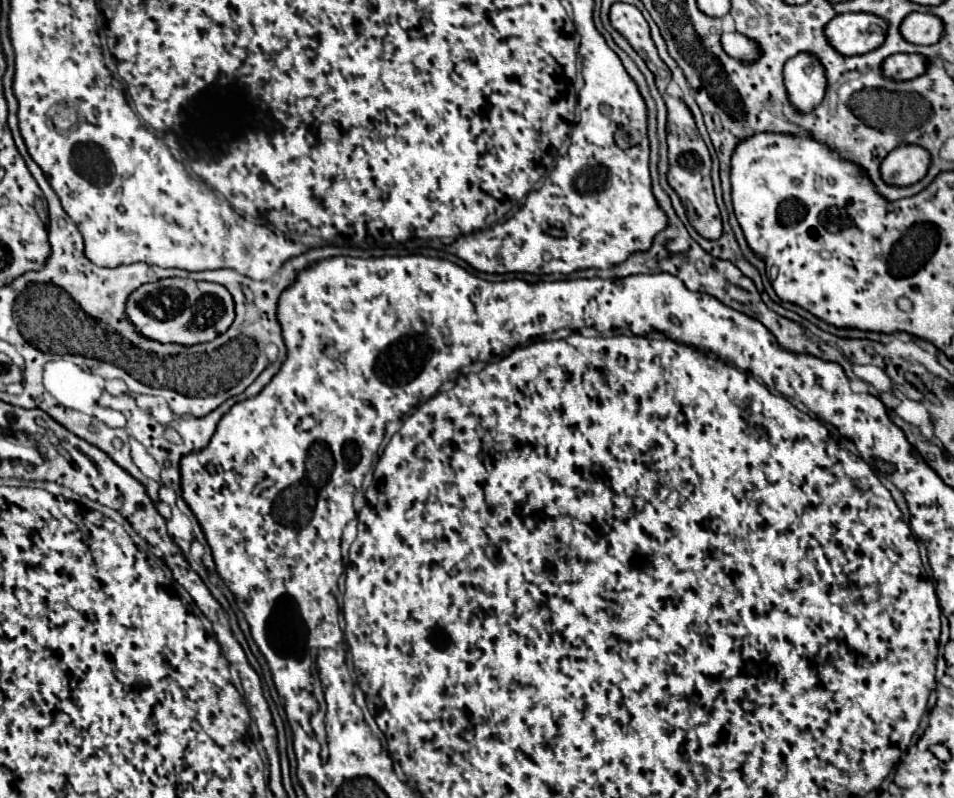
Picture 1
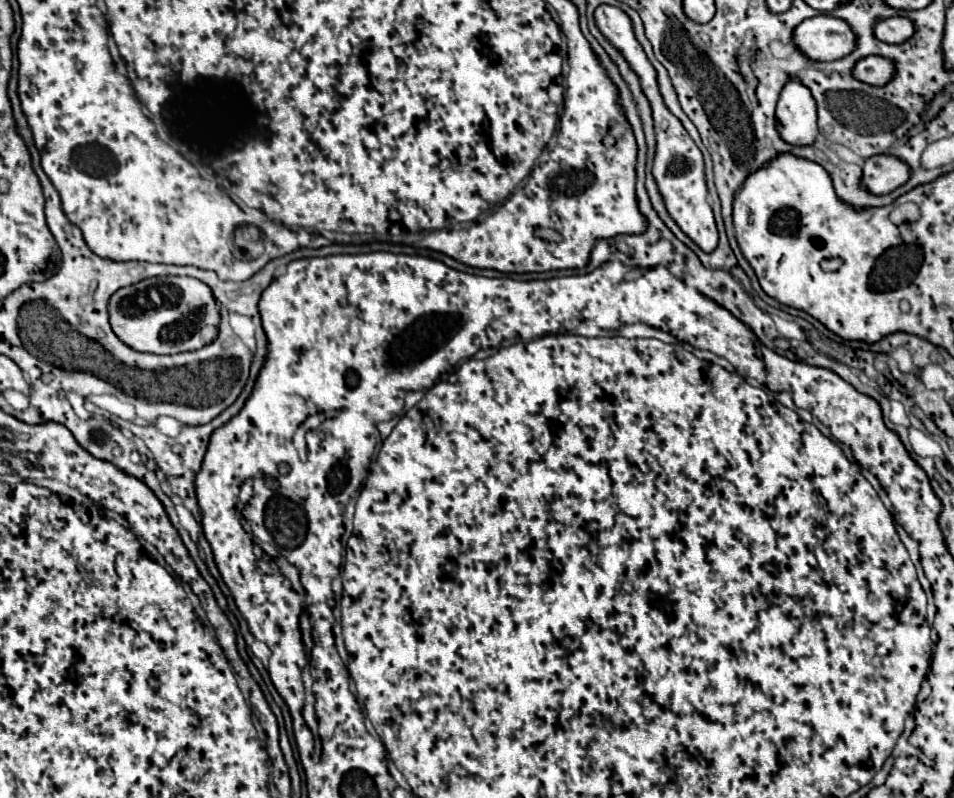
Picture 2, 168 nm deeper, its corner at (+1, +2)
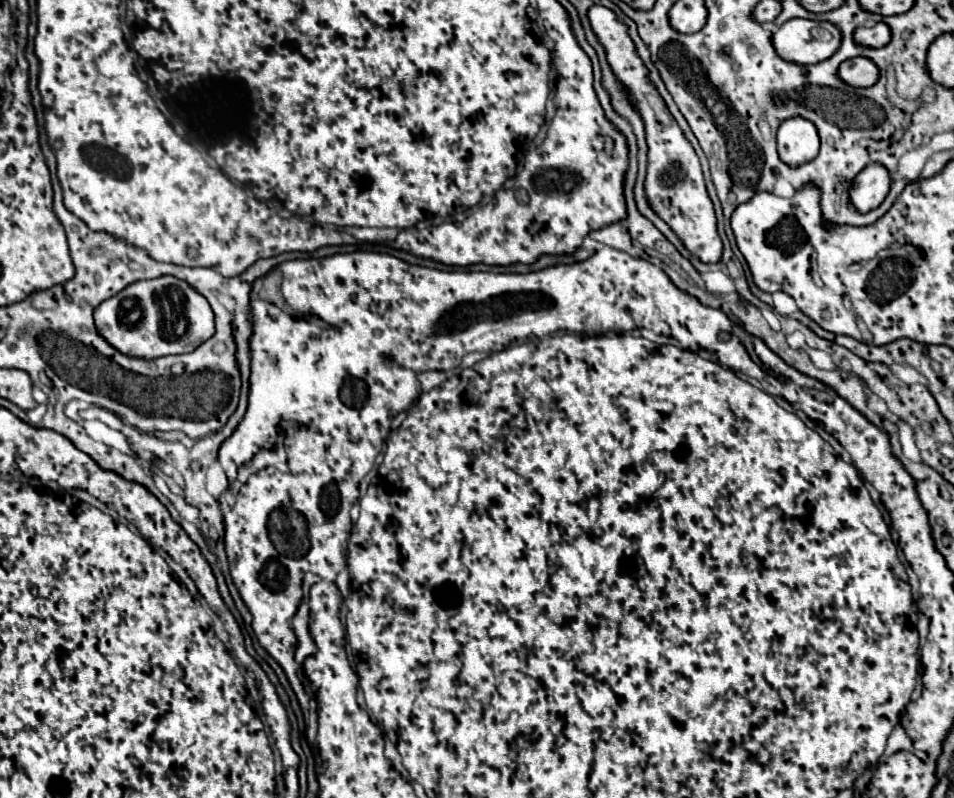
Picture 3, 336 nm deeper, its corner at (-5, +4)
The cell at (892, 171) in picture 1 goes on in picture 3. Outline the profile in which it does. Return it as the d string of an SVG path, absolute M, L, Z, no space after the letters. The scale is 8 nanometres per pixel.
M870 163L866 169L854 177L850 187L850 201L860 211L866 213L870 209L876 209L888 195L892 185L890 173L884 165Z

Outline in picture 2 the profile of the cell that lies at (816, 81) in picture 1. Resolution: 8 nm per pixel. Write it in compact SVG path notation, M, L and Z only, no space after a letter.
M790 81L778 99L776 129L790 145L812 145L818 135L816 103L810 91L796 81Z

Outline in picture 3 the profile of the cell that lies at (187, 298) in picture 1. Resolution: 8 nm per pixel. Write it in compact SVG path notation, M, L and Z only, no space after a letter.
M170 275L156 277L150 281L136 281L128 285L126 289L122 289L114 297L98 305L98 309L94 311L94 321L100 335L112 347L116 347L120 353L142 357L142 359L156 359L172 353L190 353L214 335L214 313L208 299L186 281L180 281Z

